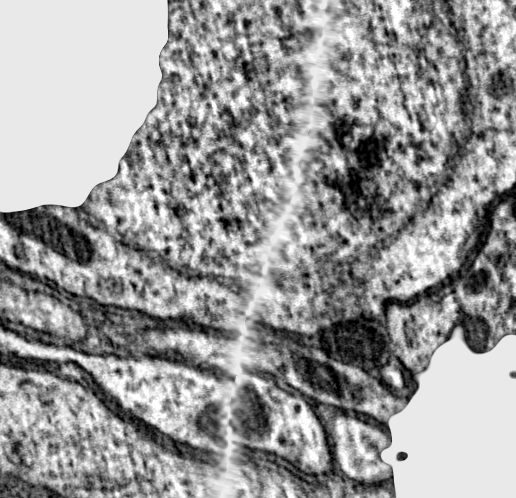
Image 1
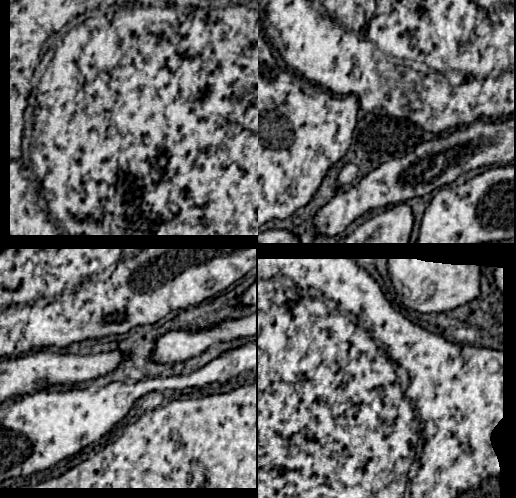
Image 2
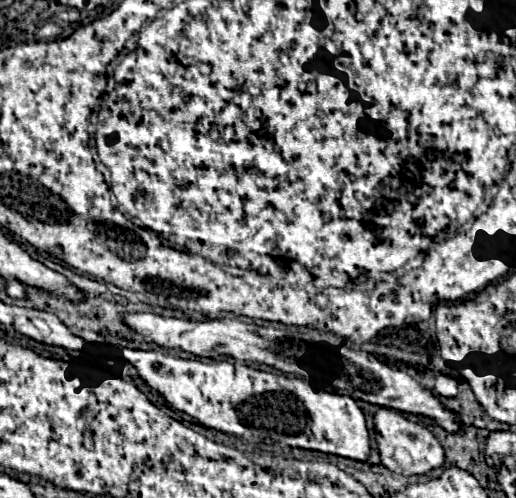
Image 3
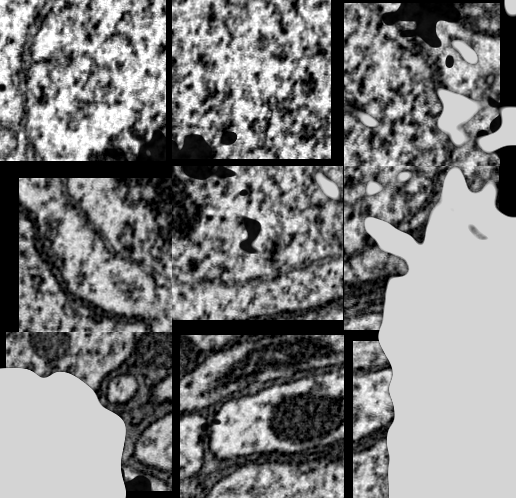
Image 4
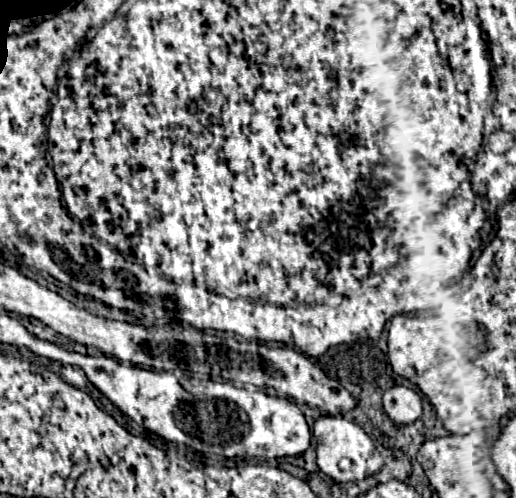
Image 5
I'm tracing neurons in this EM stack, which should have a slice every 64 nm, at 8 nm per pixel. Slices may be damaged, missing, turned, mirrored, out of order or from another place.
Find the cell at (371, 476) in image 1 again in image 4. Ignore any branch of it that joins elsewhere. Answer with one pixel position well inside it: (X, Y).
(184, 436)

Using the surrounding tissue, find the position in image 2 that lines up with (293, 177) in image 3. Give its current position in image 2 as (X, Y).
(249, 209)

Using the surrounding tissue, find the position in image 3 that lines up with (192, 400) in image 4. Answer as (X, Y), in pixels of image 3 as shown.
(381, 392)

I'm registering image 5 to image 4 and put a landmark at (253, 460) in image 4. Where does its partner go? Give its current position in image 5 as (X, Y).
(270, 464)

